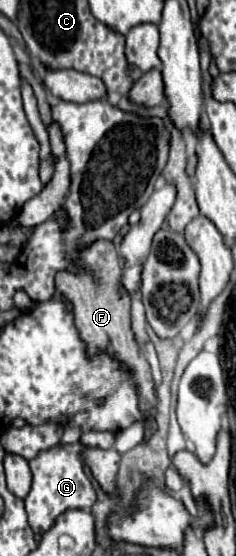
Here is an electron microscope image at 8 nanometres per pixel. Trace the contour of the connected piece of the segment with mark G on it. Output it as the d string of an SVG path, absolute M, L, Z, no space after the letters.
M81 443L57 445L49 451L41 451L37 459L29 461L33 473L33 487L25 499L29 525L35 533L45 533L53 527L55 519L69 509L91 509L95 503L95 489L85 475L85 463L81 463Z

